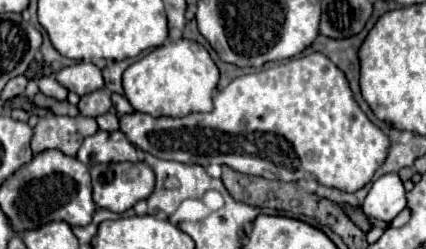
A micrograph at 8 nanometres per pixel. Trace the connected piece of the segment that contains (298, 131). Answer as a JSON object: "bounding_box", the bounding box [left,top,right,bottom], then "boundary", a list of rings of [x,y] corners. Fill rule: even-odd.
{"bounding_box":[120,52,388,192],"boundary":[[[320,52],[292,58],[286,64],[238,76],[214,96],[214,110],[208,114],[188,114],[184,118],[152,118],[142,112],[120,116],[120,130],[144,152],[162,160],[182,164],[226,164],[244,174],[256,174],[270,180],[298,182],[314,180],[346,192],[356,192],[370,182],[388,150],[386,134],[376,128],[354,102],[346,76]]]}

